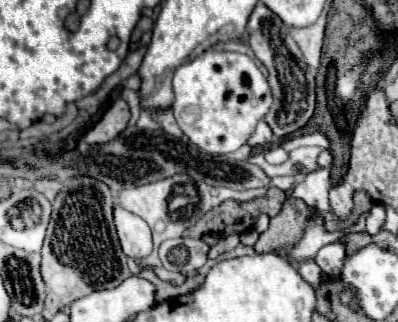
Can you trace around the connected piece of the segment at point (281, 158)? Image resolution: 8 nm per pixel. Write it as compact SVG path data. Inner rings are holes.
M272 147L264 155L266 155L266 161L272 163L272 165L280 165L280 163L284 163L288 159L288 153L282 147Z

